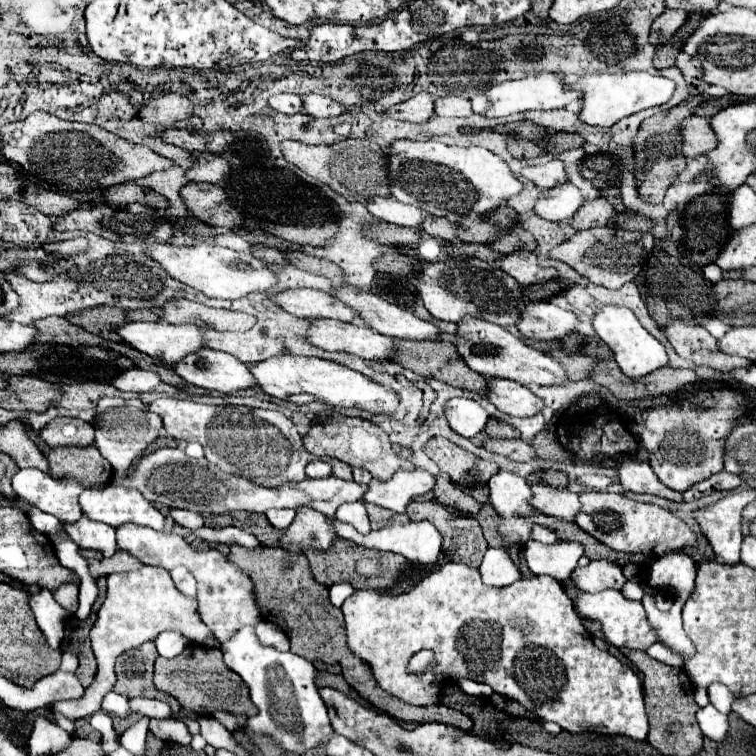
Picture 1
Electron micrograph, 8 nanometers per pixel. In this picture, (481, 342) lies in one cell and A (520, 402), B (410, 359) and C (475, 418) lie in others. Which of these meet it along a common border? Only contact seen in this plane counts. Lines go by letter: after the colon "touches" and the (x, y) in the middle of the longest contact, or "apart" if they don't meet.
A: touches (508, 379)
B: touches (465, 361)
C: apart

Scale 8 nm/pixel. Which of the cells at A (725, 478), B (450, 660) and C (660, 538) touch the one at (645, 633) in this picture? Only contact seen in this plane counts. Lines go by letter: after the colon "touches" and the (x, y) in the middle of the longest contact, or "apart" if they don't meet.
A: apart
B: touches (576, 610)
C: apart

